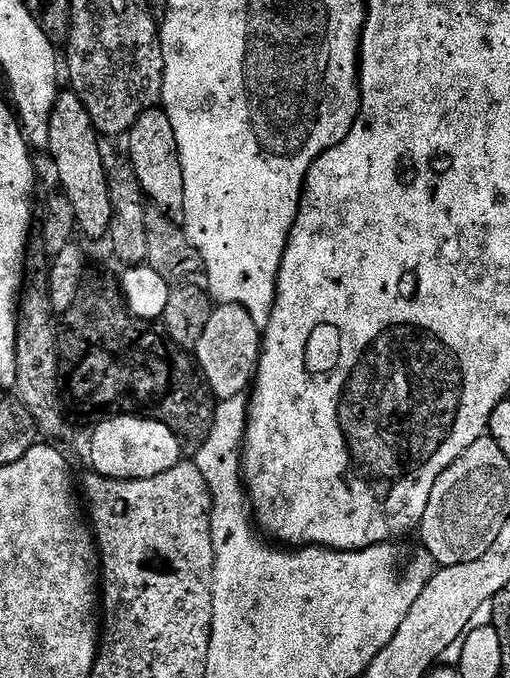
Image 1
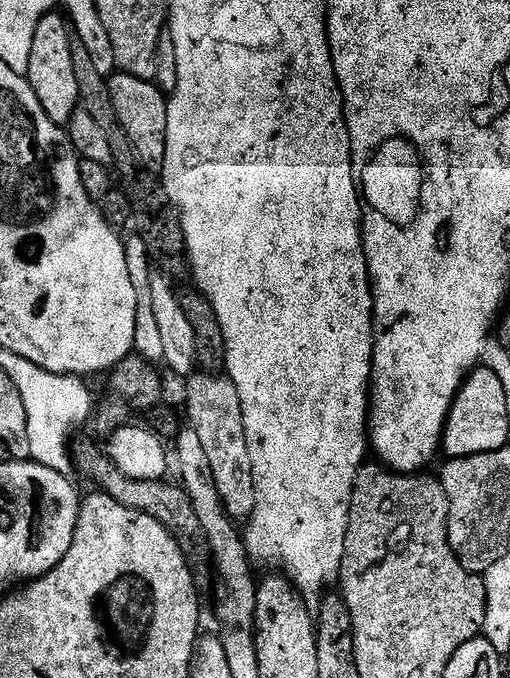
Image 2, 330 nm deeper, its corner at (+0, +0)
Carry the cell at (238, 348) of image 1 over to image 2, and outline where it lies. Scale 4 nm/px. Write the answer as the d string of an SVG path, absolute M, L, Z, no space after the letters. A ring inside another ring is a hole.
M197 371L187 377L184 404L188 407L187 423L202 442L207 461L213 471L218 494L226 512L236 522L247 521L256 505L254 474L250 466L250 450L246 446L246 430L242 418L242 402L234 382L224 374Z

